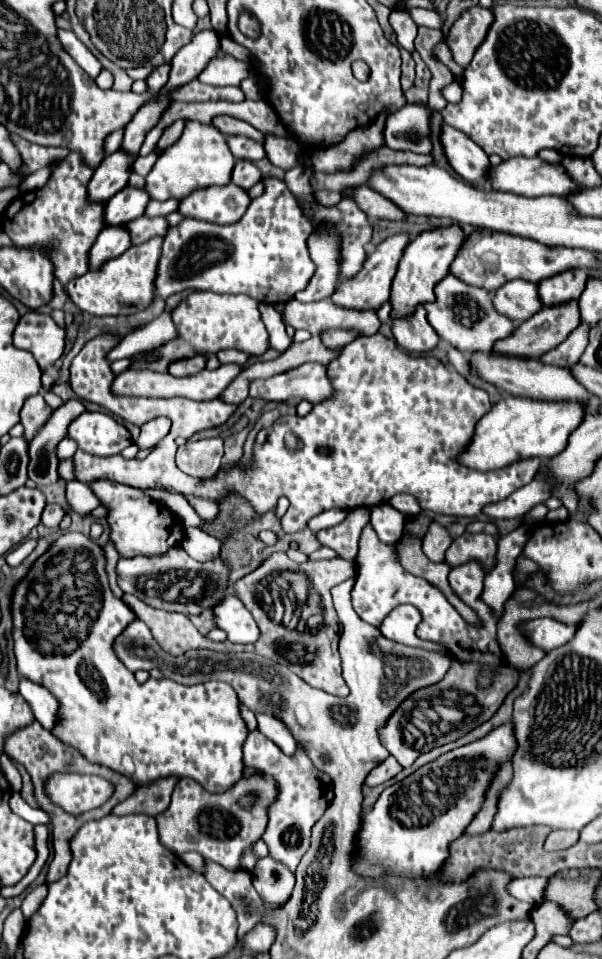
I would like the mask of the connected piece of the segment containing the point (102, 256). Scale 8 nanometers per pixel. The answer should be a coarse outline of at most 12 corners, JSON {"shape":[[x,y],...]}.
{"shape":[[108,225],[90,249],[90,269],[132,247],[124,225]]}

